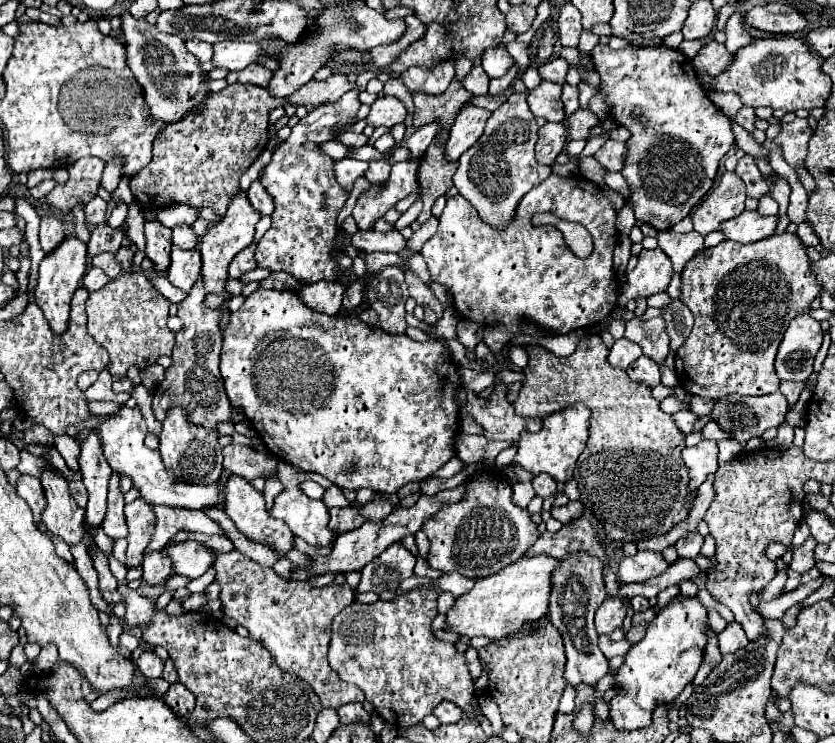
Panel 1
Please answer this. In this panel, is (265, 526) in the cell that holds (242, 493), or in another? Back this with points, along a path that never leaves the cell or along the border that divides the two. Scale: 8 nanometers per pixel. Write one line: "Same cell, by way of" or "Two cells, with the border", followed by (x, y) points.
Same cell, by way of (255, 514)

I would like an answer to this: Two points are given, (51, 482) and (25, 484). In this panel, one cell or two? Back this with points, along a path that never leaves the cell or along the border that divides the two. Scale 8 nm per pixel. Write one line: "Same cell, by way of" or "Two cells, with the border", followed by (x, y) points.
Two cells, with the border (39, 478), (39, 481), (41, 482), (43, 488), (43, 497), (45, 498), (45, 508), (41, 515), (41, 523)

